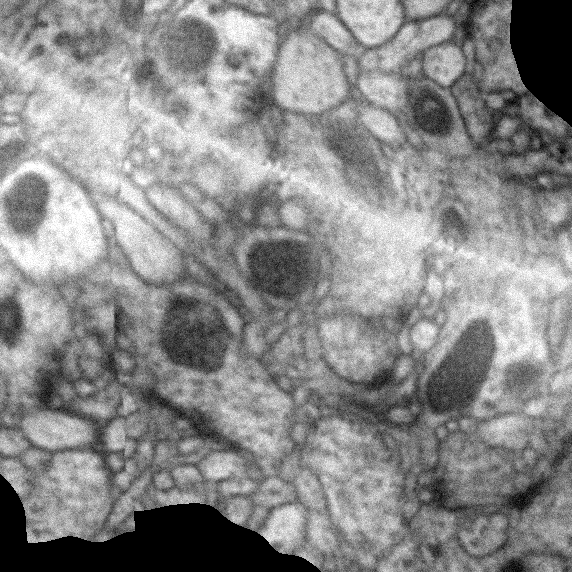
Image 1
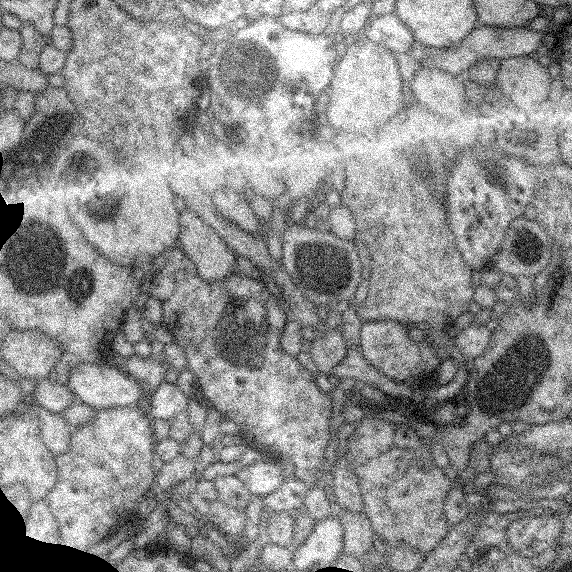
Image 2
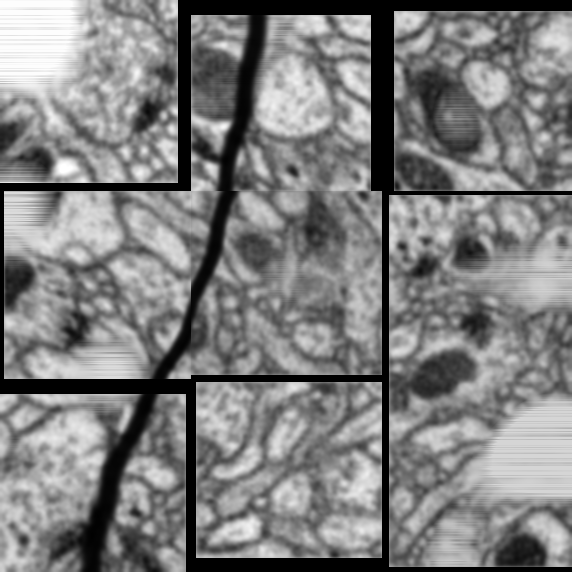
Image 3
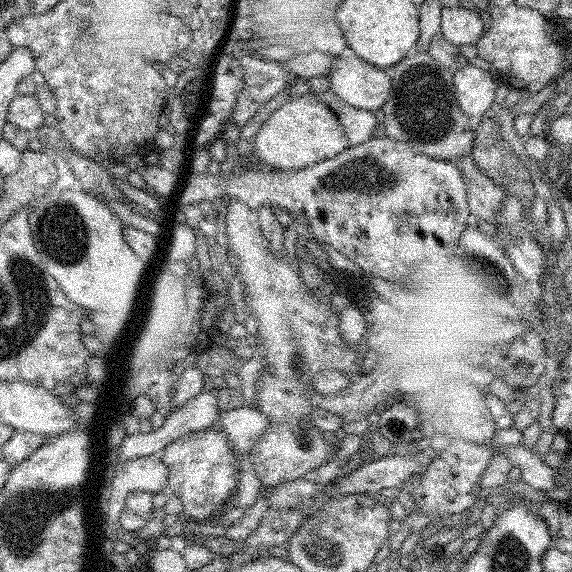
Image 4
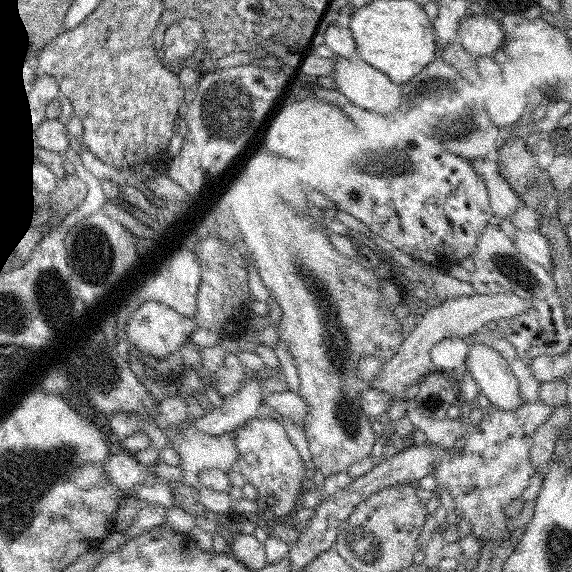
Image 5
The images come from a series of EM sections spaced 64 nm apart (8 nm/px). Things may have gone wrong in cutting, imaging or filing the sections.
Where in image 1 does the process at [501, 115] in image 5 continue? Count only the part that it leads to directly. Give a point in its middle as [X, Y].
[443, 65]

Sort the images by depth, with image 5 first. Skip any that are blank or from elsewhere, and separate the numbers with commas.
5, 4, 3, 2, 1

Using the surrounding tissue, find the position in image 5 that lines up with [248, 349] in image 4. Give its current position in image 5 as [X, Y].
[281, 326]

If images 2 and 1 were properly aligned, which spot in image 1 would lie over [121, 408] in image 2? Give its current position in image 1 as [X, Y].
[70, 447]

